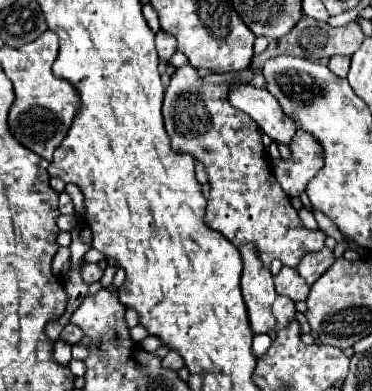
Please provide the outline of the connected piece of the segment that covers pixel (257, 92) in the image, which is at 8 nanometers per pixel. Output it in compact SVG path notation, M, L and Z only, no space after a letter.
M233 83L229 89L229 103L245 111L275 141L287 145L297 131L295 123L287 119L281 105L267 89L259 89L251 83Z

